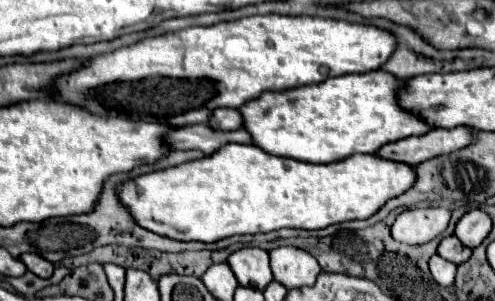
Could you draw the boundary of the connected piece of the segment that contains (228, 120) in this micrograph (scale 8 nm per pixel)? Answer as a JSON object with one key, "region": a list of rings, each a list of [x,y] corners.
{"region":[[[218,108],[208,122],[216,130],[236,130],[236,128],[222,128],[222,126],[242,126],[242,114],[236,108]]]}

